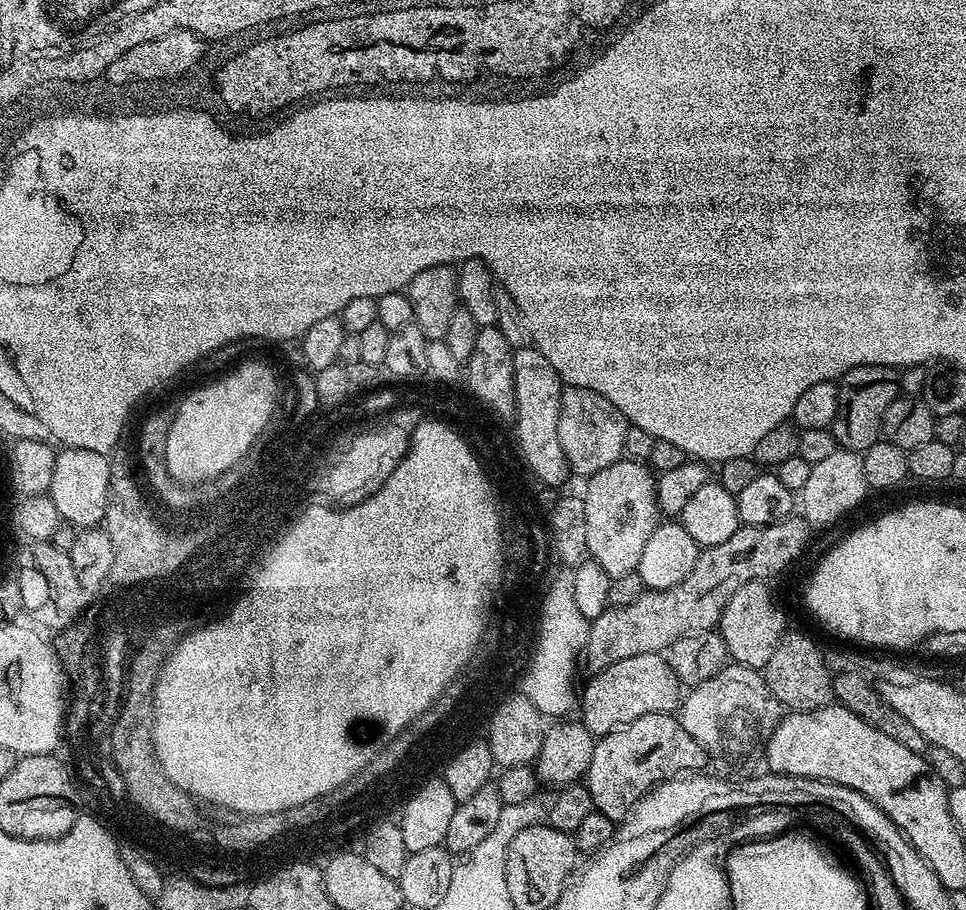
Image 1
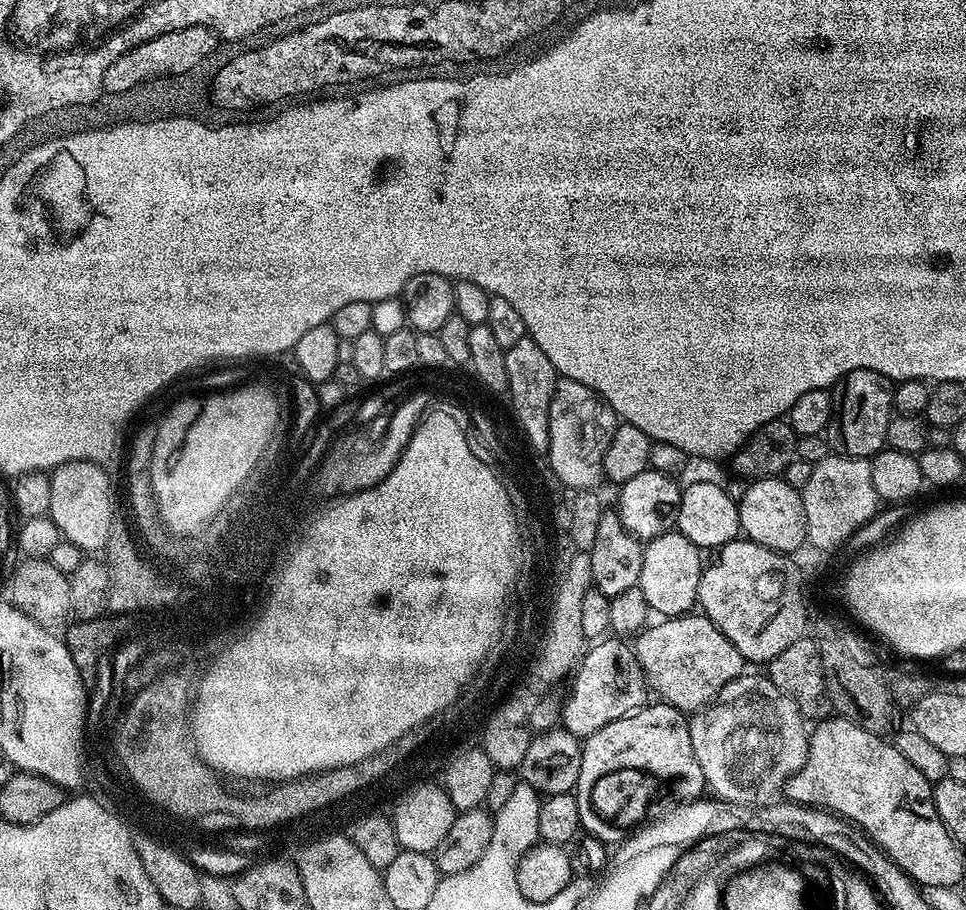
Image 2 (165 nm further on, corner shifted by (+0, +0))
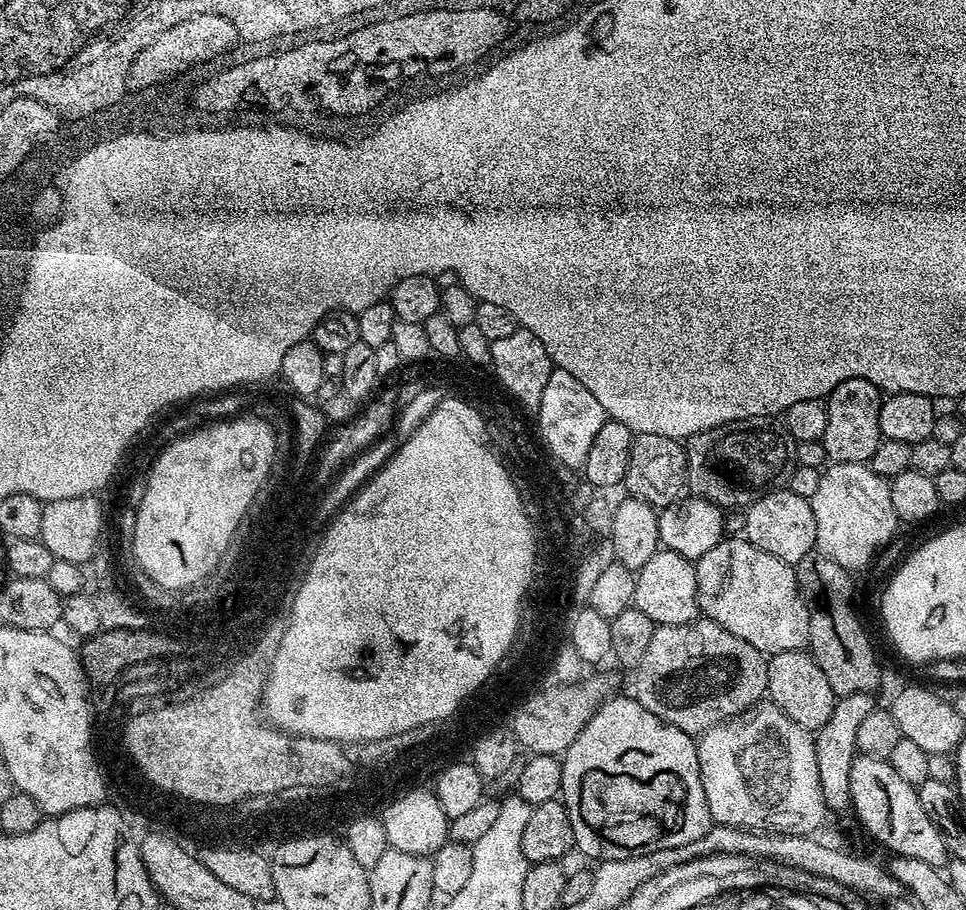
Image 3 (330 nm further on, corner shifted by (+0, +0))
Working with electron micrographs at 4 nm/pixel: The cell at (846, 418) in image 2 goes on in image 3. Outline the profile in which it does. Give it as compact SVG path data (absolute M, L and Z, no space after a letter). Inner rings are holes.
M850 378L842 382L826 398L828 417L824 431L824 449L829 461L838 464L863 464L871 461L880 441L880 405L882 393L866 378Z

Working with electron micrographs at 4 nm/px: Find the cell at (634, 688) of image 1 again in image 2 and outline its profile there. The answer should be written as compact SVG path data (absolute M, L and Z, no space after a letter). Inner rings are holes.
M604 638L593 643L580 657L580 663L571 677L572 689L564 700L564 708L562 704L562 727L565 732L577 738L587 738L602 726L645 707L650 692L644 672L636 660L635 651L624 644L627 643L620 638Z

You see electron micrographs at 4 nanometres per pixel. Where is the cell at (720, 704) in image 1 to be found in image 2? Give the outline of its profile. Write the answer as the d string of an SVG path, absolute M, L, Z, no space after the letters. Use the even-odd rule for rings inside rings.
M745 674L726 682L715 700L698 712L691 713L688 729L690 746L694 746L694 758L702 766L705 785L713 797L727 800L730 804L745 806L767 806L784 791L788 779L802 770L808 758L809 729L798 706L767 675Z

